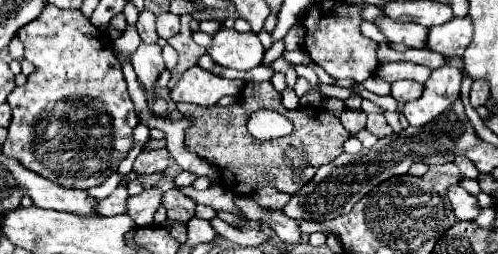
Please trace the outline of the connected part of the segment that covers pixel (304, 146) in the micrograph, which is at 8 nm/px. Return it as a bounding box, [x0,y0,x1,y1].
[177,82,351,196]

